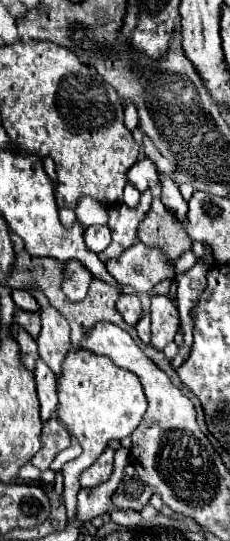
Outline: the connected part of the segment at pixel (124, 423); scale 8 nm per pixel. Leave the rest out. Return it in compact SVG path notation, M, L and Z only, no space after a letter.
M72 347L62 363L62 375L58 377L58 419L66 425L66 429L80 441L82 455L74 461L68 461L62 467L64 473L64 503L68 511L68 521L72 523L78 517L76 511L76 495L80 491L78 477L90 467L106 449L106 443L112 439L128 437L146 411L146 397L140 385L140 379L116 367L110 359L102 355L94 355L90 351L82 351L80 347Z

